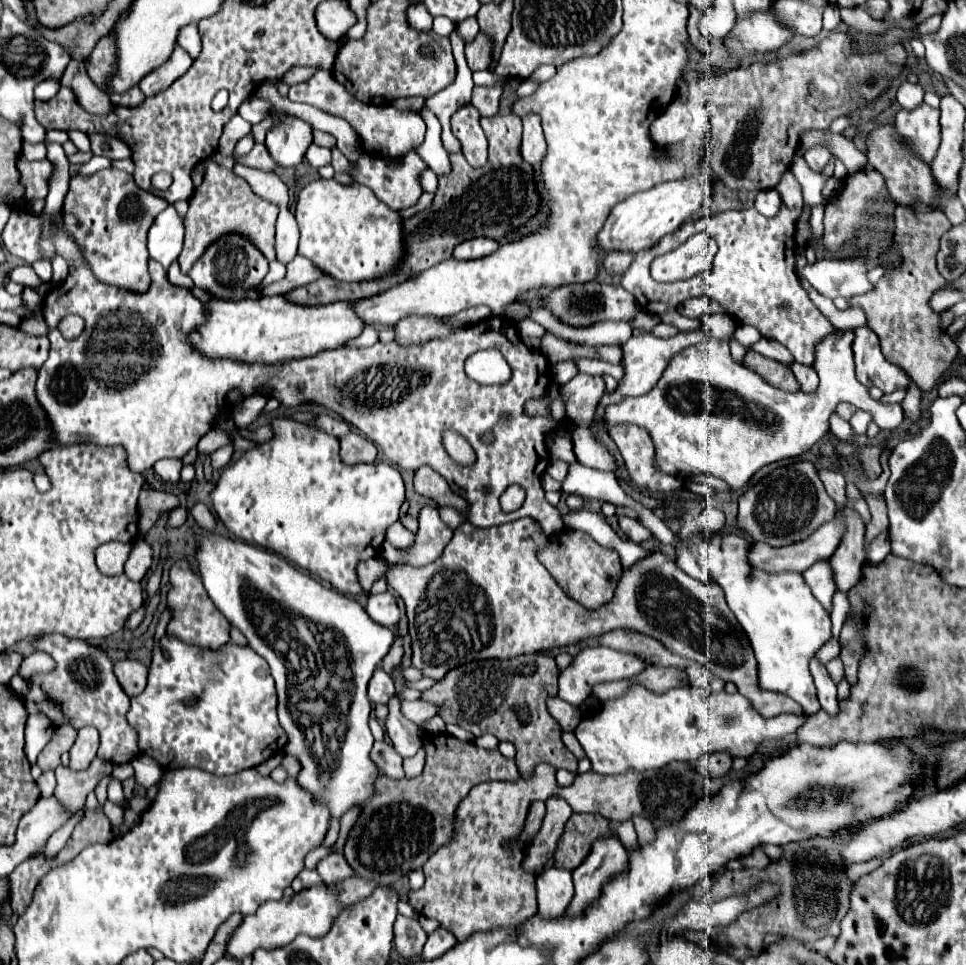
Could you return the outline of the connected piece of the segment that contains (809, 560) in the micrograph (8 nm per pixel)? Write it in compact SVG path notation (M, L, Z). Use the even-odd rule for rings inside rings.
M838 510L836 512L836 518L832 522L826 522L824 526L820 526L812 536L808 536L806 540L800 540L800 542L794 542L790 546L782 546L782 548L774 548L766 542L756 542L750 550L750 564L766 570L766 572L784 572L784 570L796 570L796 572L804 572L806 568L810 568L812 564L820 562L820 560L826 560L834 554L834 550L838 548L842 536L846 532L846 524L844 524L844 512Z

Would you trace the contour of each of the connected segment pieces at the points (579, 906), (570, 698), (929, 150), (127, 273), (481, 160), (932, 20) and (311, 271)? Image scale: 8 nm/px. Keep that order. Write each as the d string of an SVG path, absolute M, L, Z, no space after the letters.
M614 836L610 840L598 840L584 864L572 870L574 898L562 916L582 916L584 910L600 898L602 886L610 882L614 876L622 874L626 868L628 852L620 844L620 840Z
M586 646L582 648L570 662L568 668L564 668L562 676L560 676L560 692L558 696L574 706L580 706L590 694L592 688L600 682L612 682L612 680L622 680L622 678L630 678L634 674L638 674L640 670L644 670L648 664L644 660L638 660L636 656L630 656L626 652L618 652L606 646Z
M920 104L914 110L900 110L896 114L896 130L902 138L912 142L912 148L932 162L940 146L940 110Z
M108 168L88 176L74 174L70 178L70 190L62 206L62 220L64 230L82 248L82 258L98 280L142 293L148 290L151 282L148 250L142 250L142 244L146 244L148 230L164 208L166 202L140 190L130 174L118 168Z
M472 104L462 106L452 116L452 132L462 142L462 154L474 168L486 164L486 136L480 126L480 112Z
M938 14L928 18L917 27L918 32L920 32L920 34L930 34L936 32L940 27L942 16L942 14Z
M297 254L291 262L286 264L286 278L262 288L262 294L266 294L266 296L286 294L298 286L314 282L316 278L320 278L322 275L321 270L310 260Z

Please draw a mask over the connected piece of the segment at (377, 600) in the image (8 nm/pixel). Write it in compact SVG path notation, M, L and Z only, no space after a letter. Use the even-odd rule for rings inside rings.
M380 592L380 594L368 594L368 604L366 612L372 616L374 622L396 628L400 620L400 608L396 604L396 598L390 592Z

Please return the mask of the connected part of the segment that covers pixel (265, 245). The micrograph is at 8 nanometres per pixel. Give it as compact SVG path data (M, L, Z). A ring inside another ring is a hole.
M214 158L204 160L204 166L206 166L204 180L196 188L190 200L190 210L184 218L186 238L184 238L184 248L178 256L182 272L186 274L212 242L230 234L240 234L248 238L268 260L274 260L276 258L274 256L274 224L278 218L278 204L254 194L250 184L242 176L234 174L234 170L222 168L220 164L216 164Z

